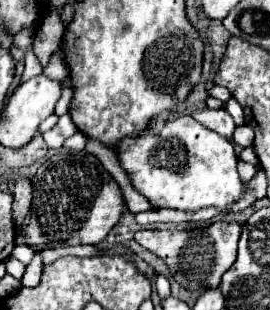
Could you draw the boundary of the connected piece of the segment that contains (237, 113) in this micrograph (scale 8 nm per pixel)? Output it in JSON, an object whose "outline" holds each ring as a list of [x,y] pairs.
{"outline":[[[231,98],[225,105],[225,110],[233,117],[237,122],[237,126],[245,124],[244,111],[242,106],[238,104],[234,98]]]}

